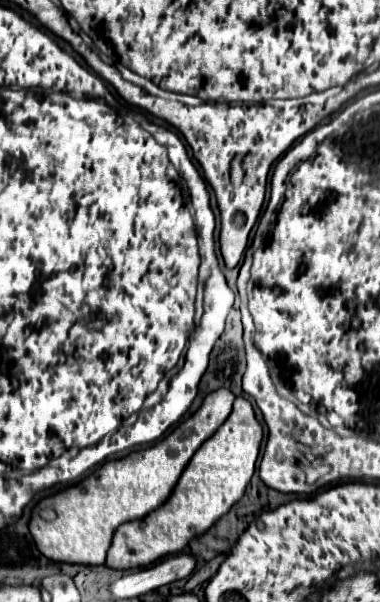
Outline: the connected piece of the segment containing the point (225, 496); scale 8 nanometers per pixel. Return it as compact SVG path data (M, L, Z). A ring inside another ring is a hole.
M236 397L230 417L194 453L166 503L142 519L144 527L132 527L128 521L116 529L106 565L112 569L146 567L166 555L180 553L194 535L208 531L244 495L254 473L260 441L262 425L256 421L252 405L244 397Z

